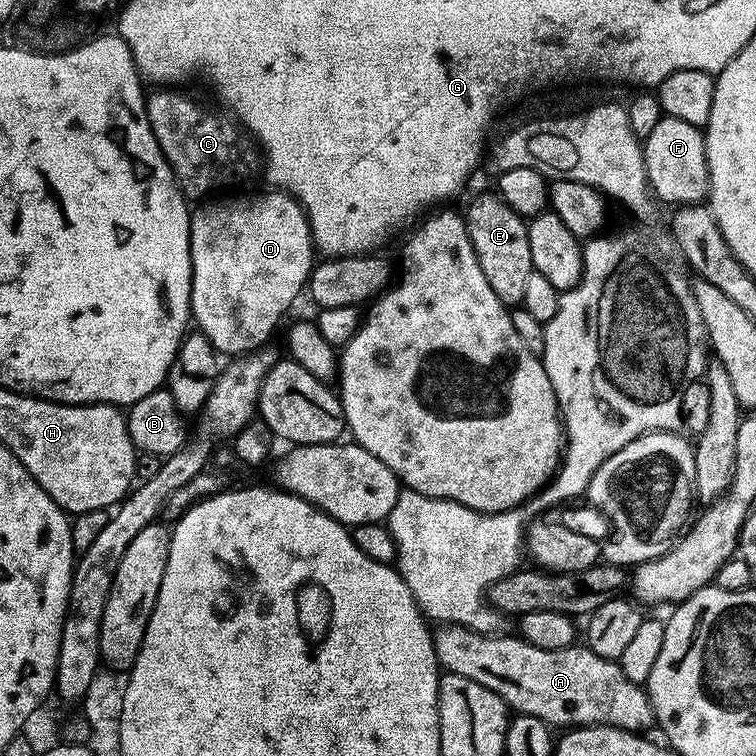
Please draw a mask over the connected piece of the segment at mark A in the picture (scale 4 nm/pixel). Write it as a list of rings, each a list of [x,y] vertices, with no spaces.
[[[441,623],[434,632],[437,661],[441,669],[476,680],[479,684],[500,680],[500,684],[498,683],[500,697],[508,703],[511,709],[526,716],[537,716],[539,720],[545,720],[549,726],[605,724],[611,728],[621,728],[627,732],[641,734],[647,733],[648,727],[653,727],[652,703],[645,685],[630,682],[630,678],[626,678],[626,674],[622,674],[617,661],[602,658],[591,652],[587,646],[540,649],[519,635],[500,635],[475,632],[474,629],[464,628],[460,624]]]

